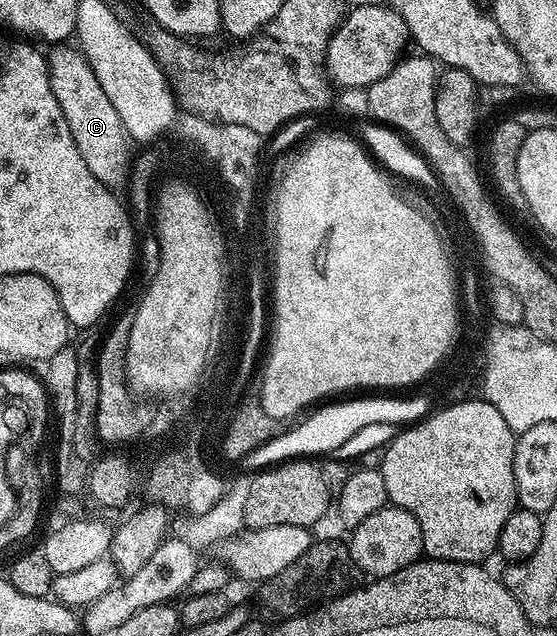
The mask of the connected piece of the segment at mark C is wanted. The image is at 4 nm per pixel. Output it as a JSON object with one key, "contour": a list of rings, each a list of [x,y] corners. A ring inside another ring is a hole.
{"contour":[[[58,45],[51,50],[54,52],[49,52],[52,93],[56,93],[60,109],[64,109],[64,121],[68,121],[68,129],[72,129],[72,141],[76,141],[76,149],[80,149],[80,157],[84,157],[84,165],[88,165],[92,177],[108,188],[125,188],[132,166],[131,140],[112,101],[108,101],[104,89],[100,89],[96,73],[91,70],[81,50],[71,47]]]}

